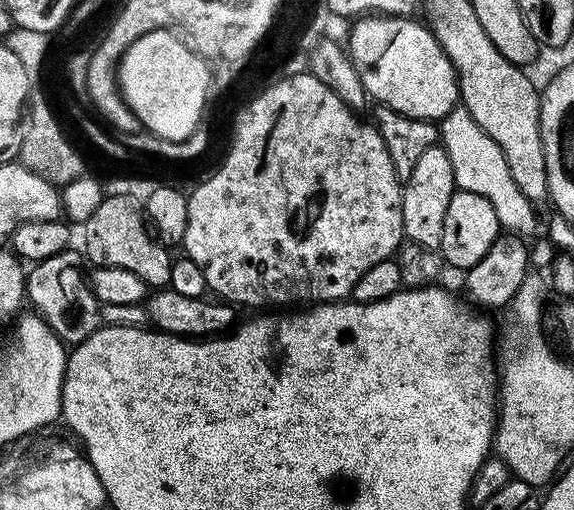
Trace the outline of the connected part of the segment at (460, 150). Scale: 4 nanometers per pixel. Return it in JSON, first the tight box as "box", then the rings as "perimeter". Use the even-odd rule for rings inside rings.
{"box":[439,106,537,238],"perimeter":[[[456,106],[445,118],[440,119],[439,138],[452,162],[456,187],[490,200],[496,218],[504,229],[531,238],[537,228],[536,209],[512,180],[502,150],[475,124],[465,107]]]}

